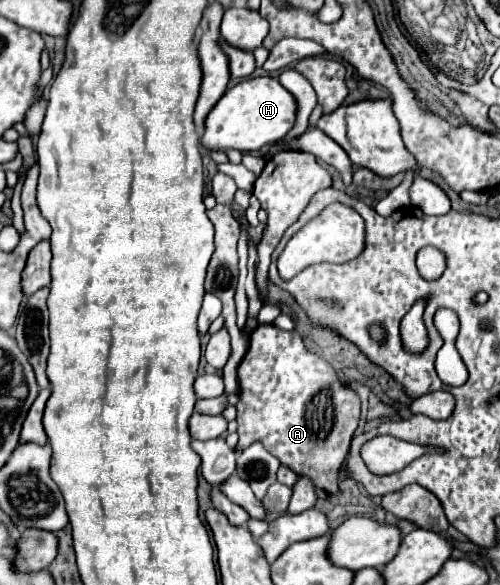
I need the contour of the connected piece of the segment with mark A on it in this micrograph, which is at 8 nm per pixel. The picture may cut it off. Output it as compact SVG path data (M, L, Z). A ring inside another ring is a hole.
M262 325L252 331L250 349L238 373L238 451L250 447L252 441L262 441L282 465L296 471L296 475L314 479L314 485L334 495L338 489L338 471L360 421L358 393L340 381L326 359L306 349L298 331L284 331L272 325ZM330 407L334 411L332 423Z

